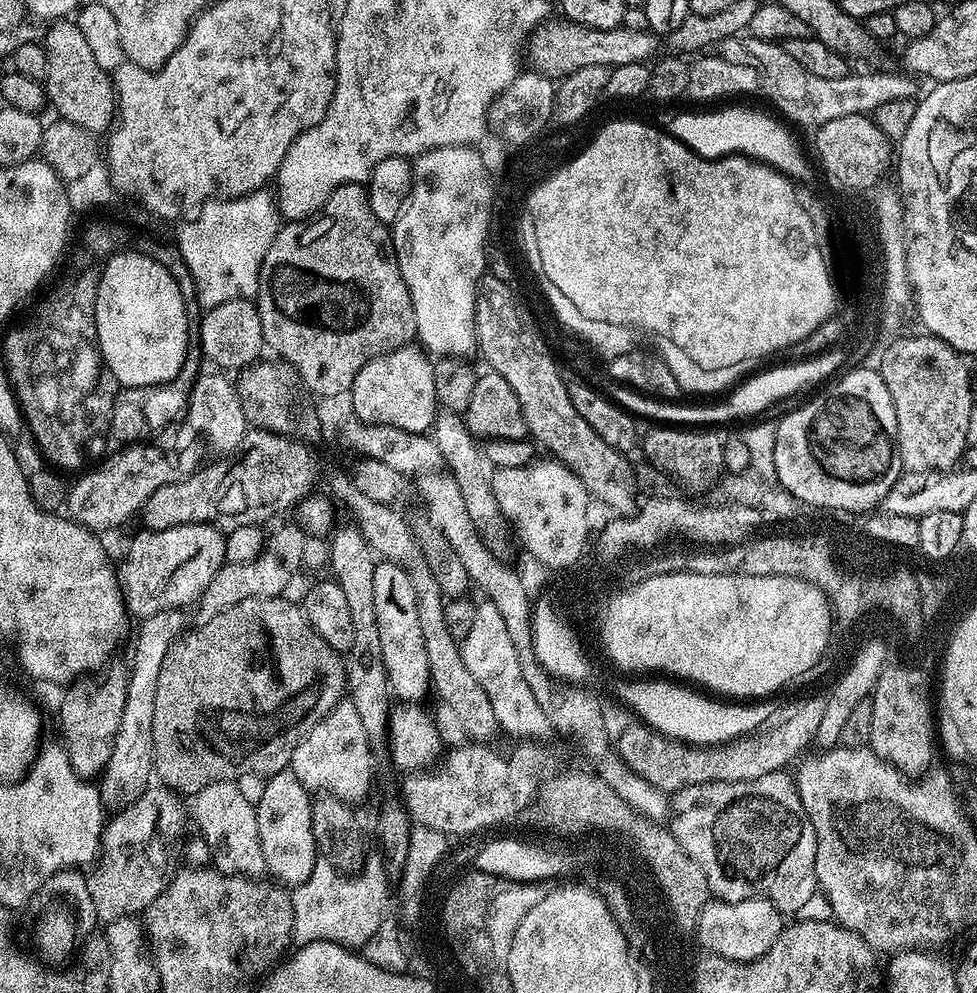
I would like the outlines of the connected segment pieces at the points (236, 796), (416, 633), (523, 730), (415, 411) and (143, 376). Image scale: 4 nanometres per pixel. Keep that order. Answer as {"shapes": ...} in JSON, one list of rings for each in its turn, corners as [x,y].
{"shapes":[[[[219,780],[202,790],[191,793],[190,816],[196,819],[206,843],[216,855],[215,867],[228,876],[260,878],[265,875],[267,860],[259,841],[256,805],[246,801],[236,782]]],[[[387,562],[377,563],[376,569],[374,570],[374,614],[378,614],[378,638],[382,641],[382,662],[386,662],[388,686],[393,697],[400,702],[423,701],[423,696],[426,694],[429,695],[432,679],[430,678],[430,670],[428,669],[428,663],[426,662],[426,646],[424,645],[424,639],[422,638],[422,626],[418,626],[418,606],[416,605],[416,599],[414,598],[414,586],[410,586],[410,578],[406,574],[406,570],[402,570],[402,566]]],[[[487,598],[481,599],[470,619],[470,630],[460,644],[462,662],[466,662],[466,670],[478,678],[478,686],[486,690],[486,698],[494,708],[494,718],[498,718],[500,723],[500,732],[509,732],[512,736],[549,735],[546,714],[542,714],[534,694],[530,694],[530,686],[526,686],[526,678],[522,678],[522,666],[518,666],[518,654],[514,650],[514,642],[510,642],[510,634],[506,634],[506,622],[502,622],[498,606],[491,604]]],[[[416,346],[396,348],[393,352],[384,352],[378,358],[366,362],[366,366],[358,370],[350,389],[351,415],[366,424],[427,433],[438,411],[432,365],[433,361]]],[[[133,250],[133,252],[117,251],[103,261],[104,269],[99,269],[97,282],[97,304],[94,306],[93,317],[96,320],[96,343],[99,347],[100,356],[104,367],[110,373],[111,379],[117,385],[125,388],[151,388],[153,384],[168,384],[184,371],[184,359],[186,358],[186,334],[188,323],[186,322],[186,306],[182,306],[182,294],[178,294],[178,282],[176,276],[168,273],[163,266],[152,260],[146,253]]]]}

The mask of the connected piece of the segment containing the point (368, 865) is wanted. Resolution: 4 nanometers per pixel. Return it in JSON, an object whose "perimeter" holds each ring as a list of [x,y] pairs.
{"perimeter":[[[369,855],[359,871],[348,875],[325,858],[317,859],[313,873],[291,889],[292,913],[296,916],[292,935],[300,944],[325,940],[343,944],[349,950],[360,950],[374,938],[376,931],[386,923],[384,915],[390,911],[387,902],[389,873],[385,861],[376,856]]]}

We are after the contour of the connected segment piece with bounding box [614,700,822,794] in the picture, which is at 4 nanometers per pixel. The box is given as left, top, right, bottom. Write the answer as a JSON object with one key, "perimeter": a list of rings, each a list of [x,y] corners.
{"perimeter":[[[810,700],[798,706],[797,709],[783,709],[781,715],[773,712],[770,718],[762,722],[752,732],[746,733],[744,736],[734,737],[732,740],[722,744],[711,746],[693,746],[690,743],[681,743],[678,740],[664,736],[660,732],[656,732],[655,729],[648,727],[643,722],[635,722],[636,724],[626,725],[621,730],[620,737],[618,735],[615,737],[614,751],[622,758],[622,762],[626,762],[626,766],[630,766],[630,770],[634,770],[634,774],[646,778],[646,782],[650,782],[650,786],[669,794],[674,794],[686,786],[698,786],[706,782],[750,782],[754,778],[762,778],[762,774],[785,771],[789,767],[787,764],[807,744],[811,745],[816,739],[818,725],[822,723],[819,701]]]}

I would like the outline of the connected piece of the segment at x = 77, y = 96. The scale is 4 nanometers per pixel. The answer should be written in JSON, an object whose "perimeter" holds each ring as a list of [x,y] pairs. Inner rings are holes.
{"perimeter":[[[65,18],[53,20],[47,25],[43,33],[43,46],[46,50],[46,66],[48,67],[48,79],[46,81],[46,96],[57,108],[63,119],[74,122],[84,120],[84,128],[87,132],[96,134],[96,124],[104,124],[108,118],[108,100],[100,100],[100,84],[104,84],[105,72],[94,62],[92,51],[90,51],[82,30],[78,30],[75,19]],[[68,76],[72,76],[72,84],[68,84]]]}

